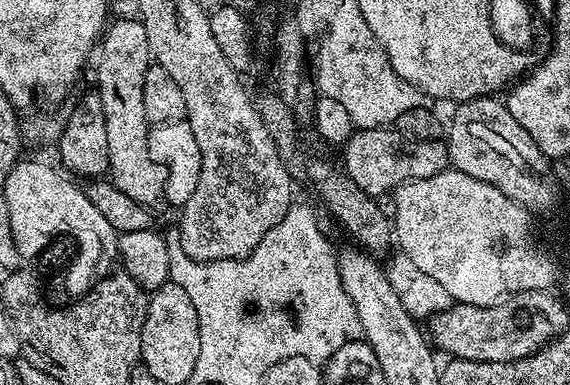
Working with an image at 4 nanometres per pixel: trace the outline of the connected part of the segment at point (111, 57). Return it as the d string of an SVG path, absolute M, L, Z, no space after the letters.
M123 17L120 21L112 20L106 26L101 38L101 48L97 53L97 92L105 106L105 132L109 138L111 164L110 181L121 191L125 191L129 199L137 199L137 203L155 207L158 201L164 200L167 169L161 163L157 163L153 155L149 155L149 122L145 115L145 71L153 64L153 58L149 47L149 35L142 20L132 17Z

